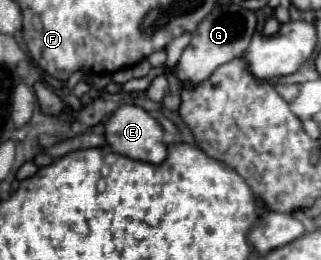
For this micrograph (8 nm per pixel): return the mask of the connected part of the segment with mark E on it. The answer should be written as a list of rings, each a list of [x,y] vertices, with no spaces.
[[[128,104],[128,106],[120,106],[108,120],[106,120],[106,140],[110,150],[134,158],[134,160],[142,160],[142,162],[150,162],[150,164],[162,164],[168,156],[168,142],[164,140],[164,128],[160,126],[160,122],[150,116],[144,108]]]

